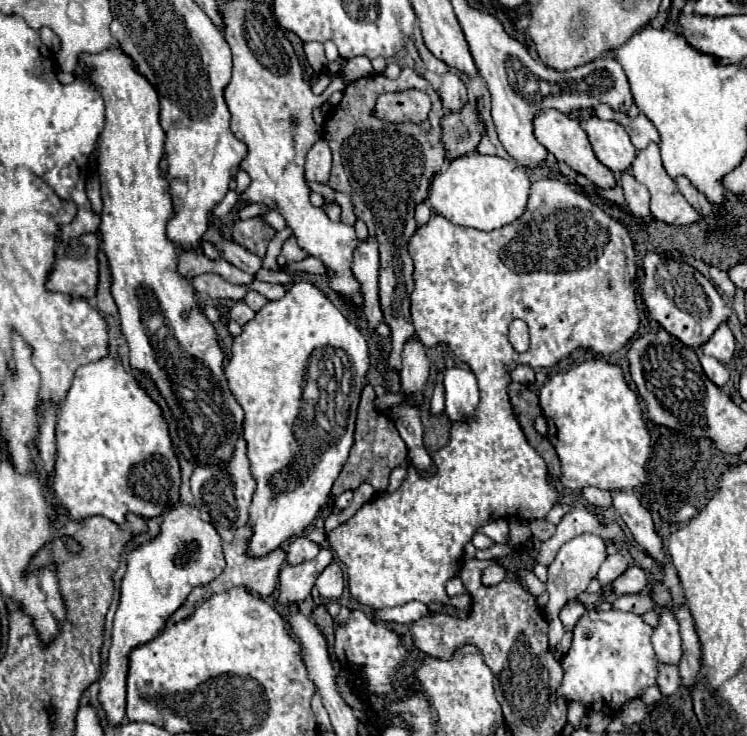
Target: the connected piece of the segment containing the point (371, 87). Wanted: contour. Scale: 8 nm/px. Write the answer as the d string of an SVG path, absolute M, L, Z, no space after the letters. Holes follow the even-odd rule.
M403 66L399 78L395 80L389 80L381 74L371 74L367 78L359 78L347 84L337 112L323 126L323 138L329 142L333 152L329 186L337 192L345 192L351 198L357 218L361 218L367 224L371 236L377 236L379 240L379 300L385 324L391 328L393 350L387 360L391 370L401 368L403 344L415 338L415 326L409 314L409 296L413 292L413 260L407 254L407 242L417 228L413 218L415 206L427 198L429 178L445 166L445 148L439 124L443 114L443 104L433 86L415 70ZM411 88L427 92L433 102L433 108L425 122L387 124L373 116L375 102L381 94L403 92Z

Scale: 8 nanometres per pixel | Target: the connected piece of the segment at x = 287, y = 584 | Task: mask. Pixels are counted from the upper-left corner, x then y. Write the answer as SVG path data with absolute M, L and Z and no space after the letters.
M321 548L321 552L303 564L291 566L285 564L279 572L279 598L277 602L291 608L297 608L309 594L311 588L315 586L317 576L333 562L333 552L327 548Z

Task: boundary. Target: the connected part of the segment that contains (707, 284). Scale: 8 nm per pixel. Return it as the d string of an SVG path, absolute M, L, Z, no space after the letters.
M647 254L643 258L643 270L645 282L641 296L651 318L657 320L681 344L699 350L699 346L703 346L715 334L715 328L719 328L719 324L731 316L731 308L719 296L713 282L681 258L673 258L669 254Z

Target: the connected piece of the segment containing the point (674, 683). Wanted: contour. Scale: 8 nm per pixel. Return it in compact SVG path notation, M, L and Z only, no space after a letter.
M655 662L657 668L657 688L661 690L661 694L665 696L673 696L679 688L679 668L675 664L663 664L663 662Z

